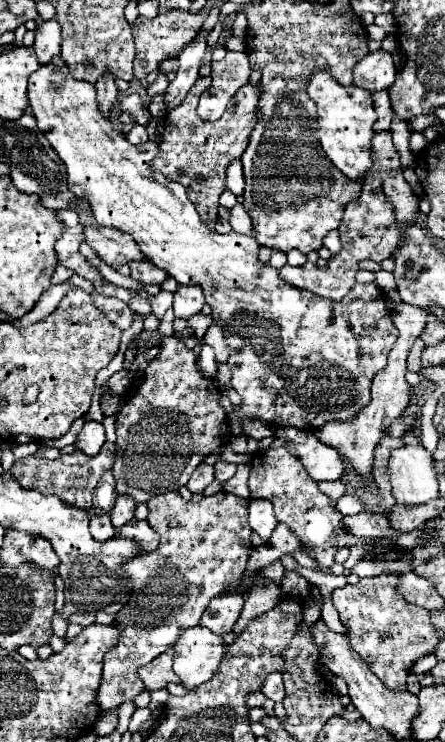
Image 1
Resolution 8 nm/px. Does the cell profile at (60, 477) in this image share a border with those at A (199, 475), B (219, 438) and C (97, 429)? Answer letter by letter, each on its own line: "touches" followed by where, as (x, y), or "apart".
A: apart
B: touches (113, 460)
C: touches (88, 454)

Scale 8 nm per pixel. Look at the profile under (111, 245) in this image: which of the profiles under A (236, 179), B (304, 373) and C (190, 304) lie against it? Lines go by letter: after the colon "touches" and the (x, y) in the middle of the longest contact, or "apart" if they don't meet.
A: apart
B: touches (129, 235)
C: apart

